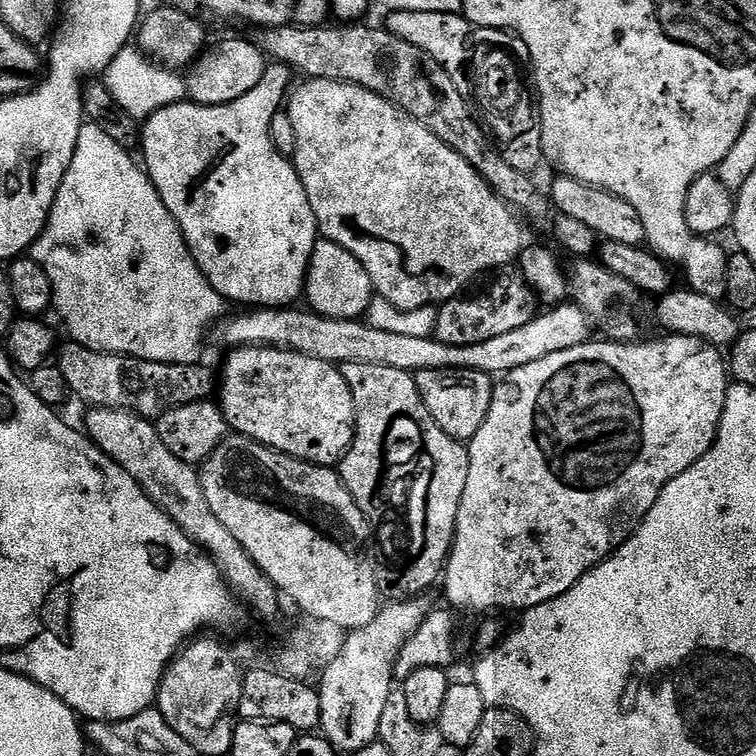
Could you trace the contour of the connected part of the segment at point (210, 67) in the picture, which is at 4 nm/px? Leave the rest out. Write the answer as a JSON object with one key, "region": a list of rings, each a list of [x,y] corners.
{"region":[[[251,39],[224,40],[200,53],[186,72],[188,81],[187,99],[193,104],[222,106],[250,94],[258,82],[262,82],[266,57]]]}

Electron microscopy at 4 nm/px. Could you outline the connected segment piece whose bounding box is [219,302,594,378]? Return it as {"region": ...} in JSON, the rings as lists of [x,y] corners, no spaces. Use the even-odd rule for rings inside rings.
{"region":[[[561,302],[549,307],[548,312],[541,311],[526,326],[518,326],[518,330],[510,330],[510,334],[501,334],[498,338],[490,338],[490,342],[478,342],[478,346],[446,346],[446,342],[438,342],[432,336],[413,338],[394,334],[387,330],[374,330],[363,319],[335,320],[329,316],[320,316],[311,310],[299,312],[299,307],[256,308],[244,310],[241,316],[225,319],[219,325],[220,336],[228,343],[229,349],[263,346],[266,348],[285,348],[287,352],[306,354],[310,358],[318,358],[322,362],[330,362],[343,366],[350,362],[366,362],[366,366],[391,366],[393,370],[418,373],[422,370],[446,370],[461,368],[462,370],[478,370],[487,372],[496,378],[505,372],[518,370],[518,366],[530,366],[530,362],[538,362],[538,358],[546,358],[546,354],[558,354],[558,350],[570,350],[574,346],[582,346],[593,339],[594,329],[588,316],[574,302]]]}

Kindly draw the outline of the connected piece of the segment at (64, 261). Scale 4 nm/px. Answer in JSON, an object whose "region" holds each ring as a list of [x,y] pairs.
{"region":[[[95,126],[83,128],[78,134],[78,146],[74,150],[74,158],[62,178],[62,186],[56,195],[48,225],[44,228],[43,234],[32,245],[30,256],[31,259],[38,262],[38,266],[42,266],[42,270],[46,270],[46,278],[50,278],[50,286],[52,287],[54,312],[60,315],[61,322],[68,327],[68,332],[72,335],[69,337],[75,343],[86,346],[90,350],[113,352],[119,356],[133,356],[150,362],[195,364],[201,359],[200,347],[204,344],[204,335],[207,334],[208,327],[212,323],[215,325],[225,319],[226,301],[222,294],[218,294],[218,290],[214,290],[214,286],[210,286],[206,274],[202,274],[198,262],[192,257],[192,251],[188,248],[186,238],[182,234],[174,214],[170,214],[170,210],[166,210],[166,206],[162,202],[158,190],[152,185],[152,180],[148,177],[147,171],[137,161],[136,165],[132,161],[132,156],[133,153],[129,149],[118,146],[118,142],[114,142],[114,138],[110,138],[100,128]]]}

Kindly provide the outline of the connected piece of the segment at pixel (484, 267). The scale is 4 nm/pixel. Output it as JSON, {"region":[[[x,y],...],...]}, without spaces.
{"region":[[[311,78],[305,79],[303,82],[305,84],[300,89],[297,87],[291,93],[286,104],[290,122],[294,122],[296,172],[306,190],[306,198],[310,198],[310,206],[314,210],[319,235],[323,239],[342,246],[342,250],[350,250],[350,254],[354,254],[354,258],[358,258],[358,262],[362,262],[366,274],[370,274],[370,282],[379,299],[398,306],[398,310],[418,310],[439,306],[445,304],[447,300],[457,299],[465,291],[463,288],[471,280],[478,279],[483,272],[488,272],[491,268],[503,269],[505,266],[511,265],[508,264],[511,260],[513,263],[519,257],[522,243],[520,244],[519,222],[521,223],[521,221],[518,219],[517,213],[509,208],[504,203],[504,199],[482,179],[478,170],[474,170],[474,166],[470,166],[470,162],[466,162],[466,158],[462,158],[462,154],[458,154],[450,146],[446,146],[446,142],[442,142],[442,138],[438,138],[430,129],[422,126],[422,122],[418,122],[410,114],[402,111],[397,104],[391,104],[386,98],[382,98],[362,86]]]}

